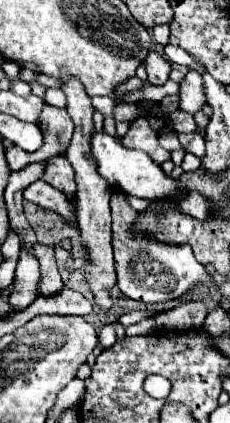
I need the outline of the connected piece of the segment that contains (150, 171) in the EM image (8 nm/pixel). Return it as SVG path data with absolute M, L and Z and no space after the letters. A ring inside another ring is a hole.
M100 132L100 134L92 134L92 140L90 140L90 156L92 160L96 160L96 166L98 166L98 174L102 178L106 178L110 184L114 182L114 186L126 194L132 194L132 196L138 196L138 198L146 198L146 200L154 200L154 198L172 198L178 194L178 186L176 182L166 176L162 172L162 168L152 162L152 158L142 152L142 150L128 150L120 144L118 138L106 134L106 132Z

